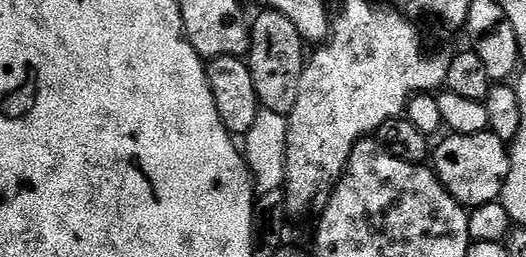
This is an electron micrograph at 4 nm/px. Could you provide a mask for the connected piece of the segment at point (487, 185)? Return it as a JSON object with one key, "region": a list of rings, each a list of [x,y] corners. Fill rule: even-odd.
{"region":[[[480,132],[466,136],[446,135],[441,145],[431,152],[431,167],[441,179],[441,185],[455,197],[460,204],[470,209],[481,204],[500,201],[501,191],[509,173],[509,148],[506,141],[499,139],[494,132]]]}

